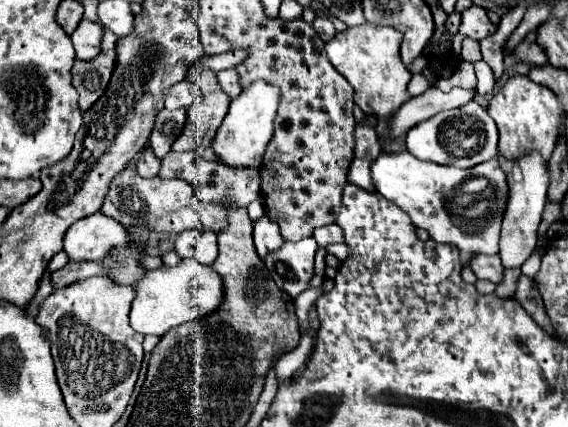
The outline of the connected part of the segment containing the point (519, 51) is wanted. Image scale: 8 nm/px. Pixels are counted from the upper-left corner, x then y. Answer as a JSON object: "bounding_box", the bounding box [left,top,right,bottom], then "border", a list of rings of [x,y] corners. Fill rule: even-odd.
{"bounding_box":[515,29,547,65],"border":[[[535,29],[527,33],[527,37],[517,45],[515,55],[521,61],[527,61],[531,65],[547,65],[547,53],[543,53],[543,49],[539,49],[539,45],[535,45]]]}

